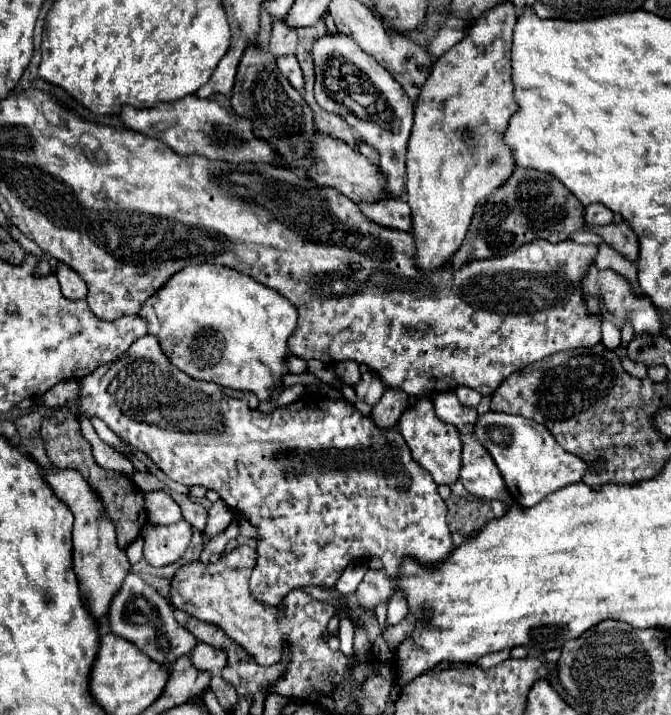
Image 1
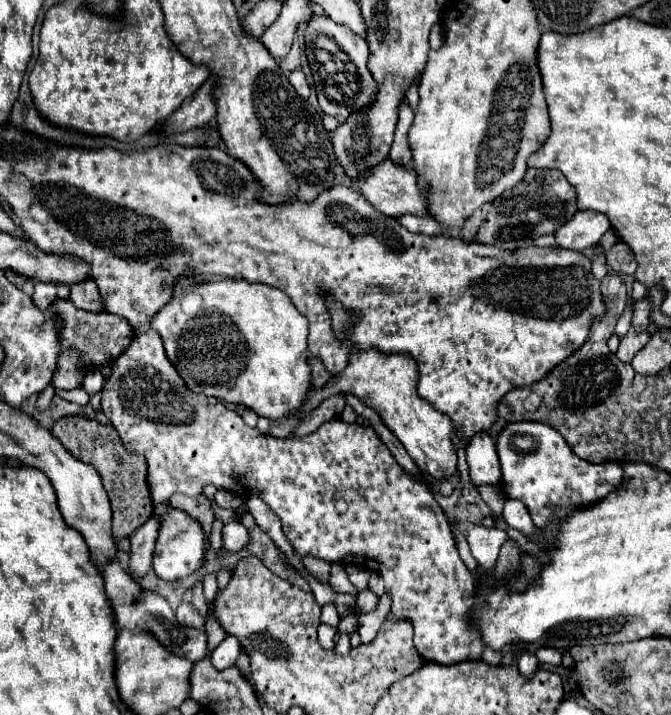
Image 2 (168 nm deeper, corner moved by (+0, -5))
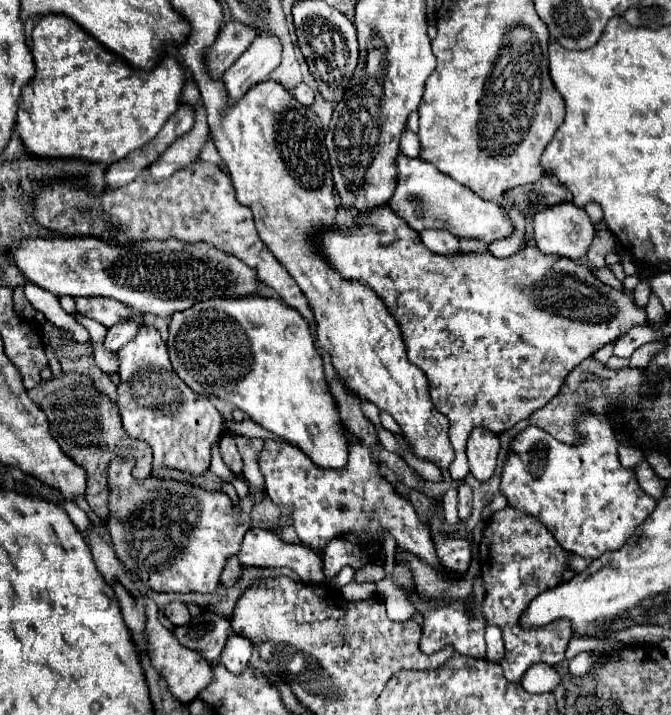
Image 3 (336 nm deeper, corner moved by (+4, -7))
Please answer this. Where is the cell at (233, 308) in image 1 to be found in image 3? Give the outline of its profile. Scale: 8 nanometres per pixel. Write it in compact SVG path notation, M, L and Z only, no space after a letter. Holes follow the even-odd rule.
M242 296L210 298L184 312L174 312L168 328L170 362L180 380L196 394L212 394L246 412L262 428L304 450L320 468L342 468L348 460L348 432L344 430L324 380L322 358L316 352L308 322L294 308L276 298Z

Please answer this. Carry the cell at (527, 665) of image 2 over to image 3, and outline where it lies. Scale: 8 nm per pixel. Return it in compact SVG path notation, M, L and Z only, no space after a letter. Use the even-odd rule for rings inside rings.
M534 664L525 673L521 686L528 693L552 692L560 682L558 672L546 664Z

